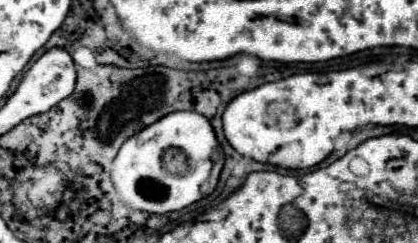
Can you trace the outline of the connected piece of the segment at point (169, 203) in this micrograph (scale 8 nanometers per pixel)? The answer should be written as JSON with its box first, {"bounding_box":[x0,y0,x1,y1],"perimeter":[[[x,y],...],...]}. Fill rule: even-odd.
{"bounding_box":[112,111,224,213],"perimeter":[[[176,111],[158,119],[158,123],[144,127],[138,135],[132,135],[120,147],[112,163],[112,183],[118,193],[118,199],[124,205],[148,213],[170,213],[170,211],[184,209],[200,201],[202,197],[210,195],[218,185],[222,165],[224,165],[224,151],[216,141],[210,121],[196,111]]]}

